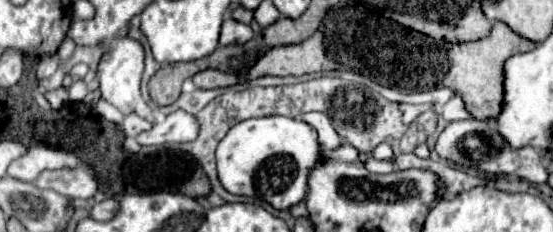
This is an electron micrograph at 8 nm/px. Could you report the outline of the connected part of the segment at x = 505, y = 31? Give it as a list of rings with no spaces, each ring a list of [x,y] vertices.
[[[495,23],[489,37],[471,41],[471,43],[457,43],[455,47],[449,49],[451,69],[445,75],[443,83],[463,97],[467,111],[475,119],[491,119],[491,117],[497,119],[503,109],[503,101],[505,101],[505,89],[503,89],[505,61],[515,53],[531,51],[535,45],[537,43],[513,33],[505,23]]]

